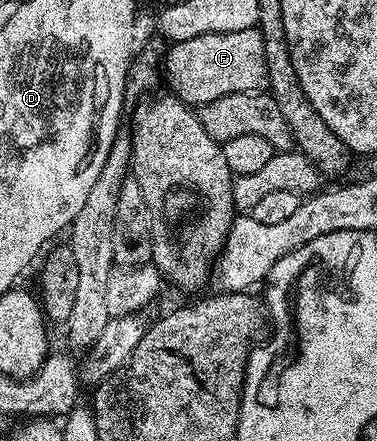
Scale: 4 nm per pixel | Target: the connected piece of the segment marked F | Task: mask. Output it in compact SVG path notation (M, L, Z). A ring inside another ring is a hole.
M258 28L196 35L196 39L173 42L164 53L164 81L170 84L169 92L185 105L201 107L229 93L258 93L267 88L264 67L264 39Z

